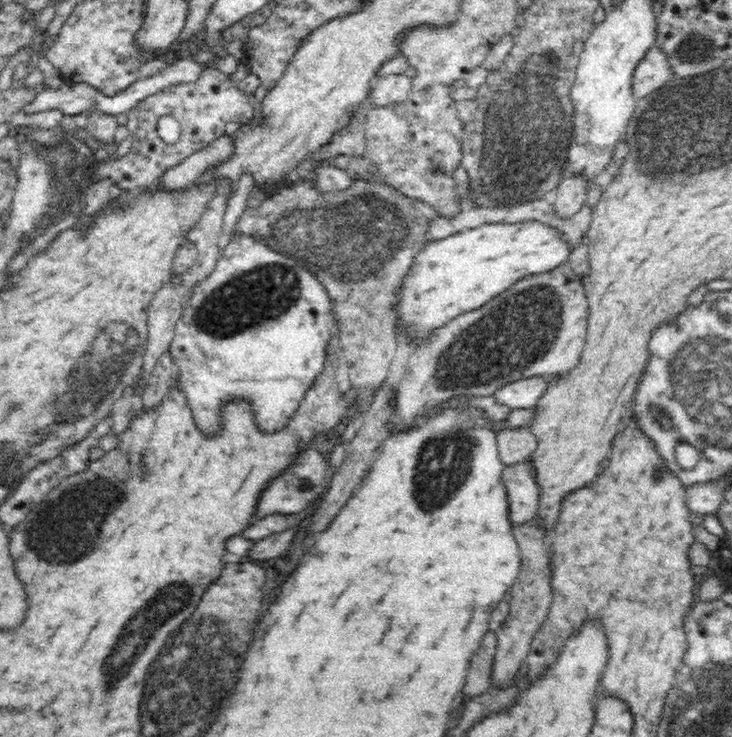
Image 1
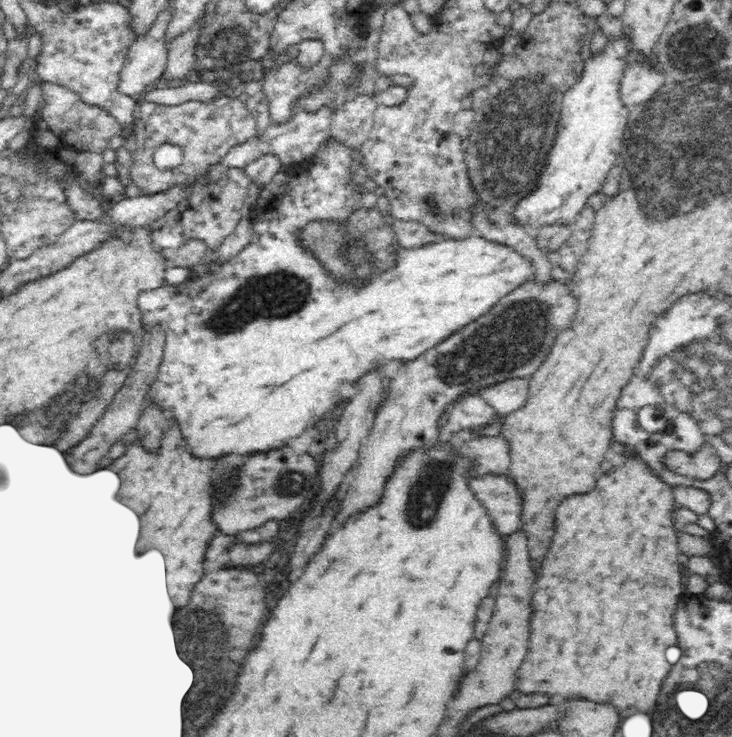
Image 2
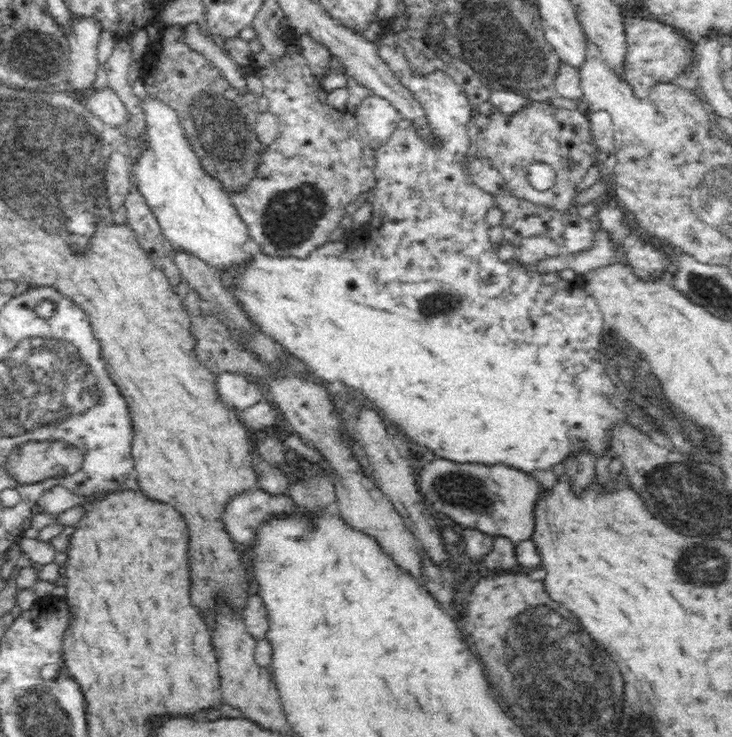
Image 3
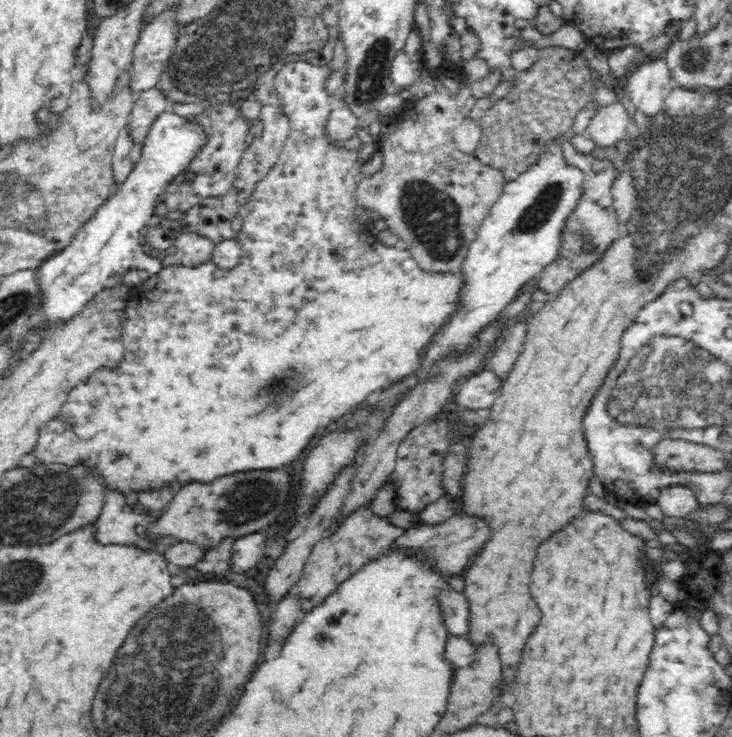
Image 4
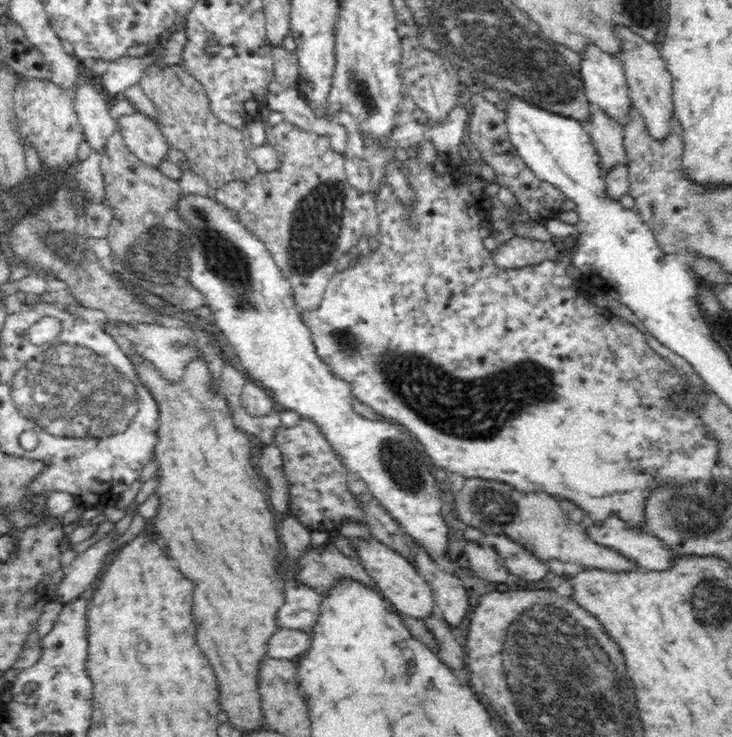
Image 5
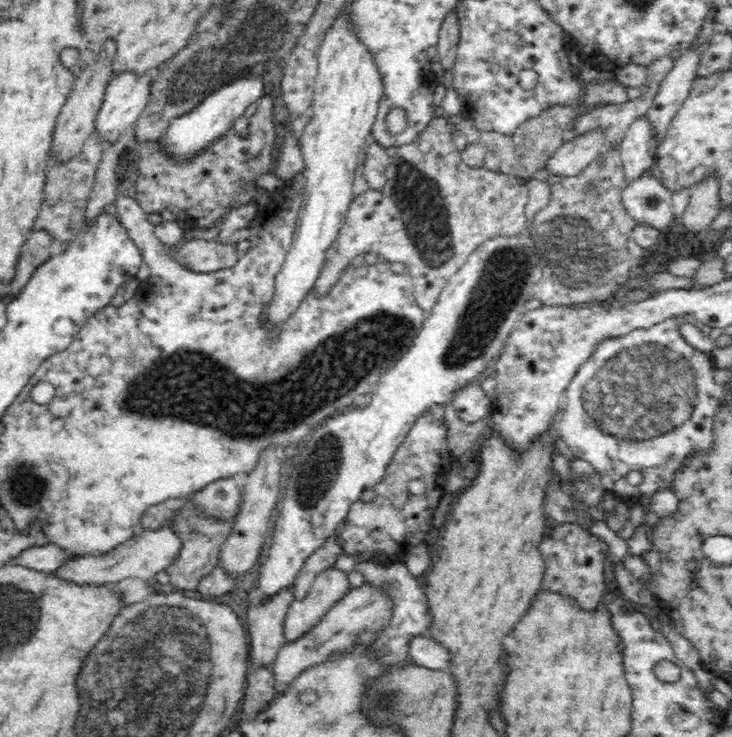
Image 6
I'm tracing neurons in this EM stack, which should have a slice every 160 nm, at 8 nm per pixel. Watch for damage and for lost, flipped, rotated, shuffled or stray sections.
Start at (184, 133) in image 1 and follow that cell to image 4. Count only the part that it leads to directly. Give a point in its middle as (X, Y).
(224, 130)

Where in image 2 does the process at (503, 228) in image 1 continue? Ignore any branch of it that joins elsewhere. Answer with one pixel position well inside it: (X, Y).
(273, 299)

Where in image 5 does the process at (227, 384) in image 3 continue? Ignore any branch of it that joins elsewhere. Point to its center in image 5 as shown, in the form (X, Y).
(254, 400)

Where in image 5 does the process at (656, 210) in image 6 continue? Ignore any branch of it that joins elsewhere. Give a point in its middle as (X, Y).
(86, 176)

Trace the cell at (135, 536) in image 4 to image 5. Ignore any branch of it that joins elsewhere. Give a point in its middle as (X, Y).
(642, 549)

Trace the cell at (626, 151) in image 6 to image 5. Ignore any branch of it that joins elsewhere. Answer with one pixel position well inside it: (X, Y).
(90, 100)

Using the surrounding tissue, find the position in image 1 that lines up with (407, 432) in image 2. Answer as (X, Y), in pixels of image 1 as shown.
(410, 437)

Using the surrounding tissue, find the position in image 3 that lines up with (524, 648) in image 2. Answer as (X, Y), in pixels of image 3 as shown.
(207, 648)

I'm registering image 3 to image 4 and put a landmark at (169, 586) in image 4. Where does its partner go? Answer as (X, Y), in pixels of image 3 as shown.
(562, 586)

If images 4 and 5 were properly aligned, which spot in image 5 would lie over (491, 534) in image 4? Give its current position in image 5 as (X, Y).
(234, 529)

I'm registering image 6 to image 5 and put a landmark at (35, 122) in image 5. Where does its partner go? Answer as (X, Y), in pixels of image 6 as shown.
(702, 125)

